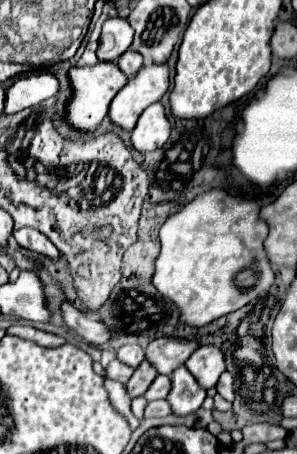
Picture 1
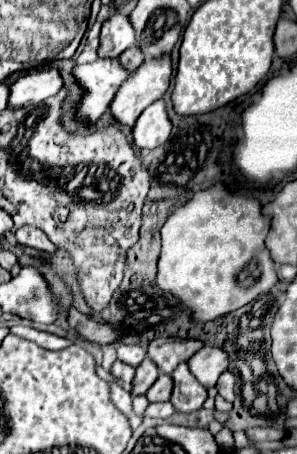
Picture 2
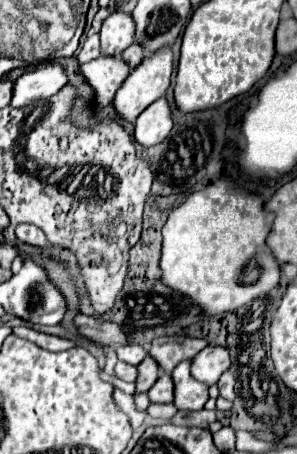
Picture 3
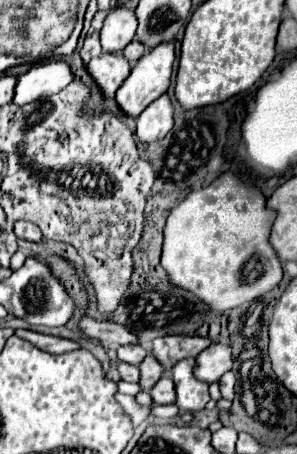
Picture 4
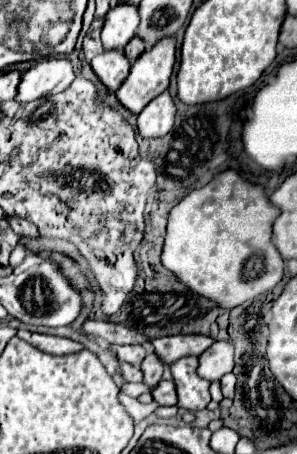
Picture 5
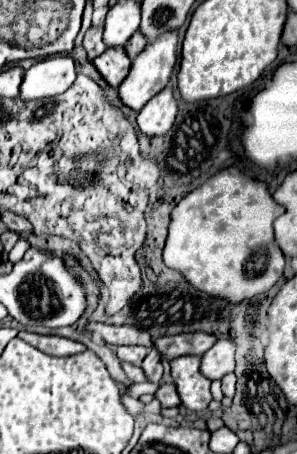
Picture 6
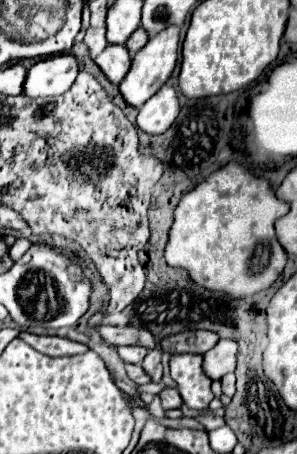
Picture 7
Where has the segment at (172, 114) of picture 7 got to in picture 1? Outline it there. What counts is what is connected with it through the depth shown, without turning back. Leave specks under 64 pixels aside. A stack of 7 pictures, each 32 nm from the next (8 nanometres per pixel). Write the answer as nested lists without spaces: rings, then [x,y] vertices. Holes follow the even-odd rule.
[[[162,102],[148,106],[138,118],[136,128],[132,130],[132,148],[138,152],[152,152],[166,144],[170,136],[170,122],[166,118]]]

